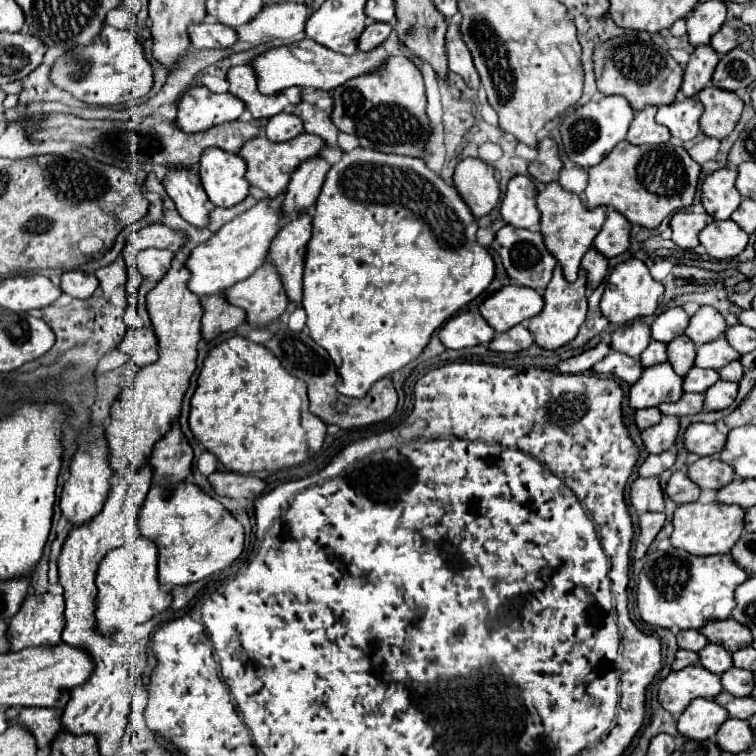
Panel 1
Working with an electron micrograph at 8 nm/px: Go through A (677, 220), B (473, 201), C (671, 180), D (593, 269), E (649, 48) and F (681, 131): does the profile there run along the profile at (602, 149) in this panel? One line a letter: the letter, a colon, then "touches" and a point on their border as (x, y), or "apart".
A: apart
B: apart
C: touches (605, 156)
D: apart
E: touches (622, 96)
F: apart

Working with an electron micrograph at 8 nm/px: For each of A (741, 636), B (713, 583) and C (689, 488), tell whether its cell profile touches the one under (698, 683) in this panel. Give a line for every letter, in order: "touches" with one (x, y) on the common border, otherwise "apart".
A: apart
B: apart
C: apart

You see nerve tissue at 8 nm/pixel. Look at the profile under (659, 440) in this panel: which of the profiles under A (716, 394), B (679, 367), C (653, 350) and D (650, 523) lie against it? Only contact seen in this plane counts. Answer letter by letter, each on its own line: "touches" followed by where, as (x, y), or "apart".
A: apart
B: apart
C: apart
D: apart

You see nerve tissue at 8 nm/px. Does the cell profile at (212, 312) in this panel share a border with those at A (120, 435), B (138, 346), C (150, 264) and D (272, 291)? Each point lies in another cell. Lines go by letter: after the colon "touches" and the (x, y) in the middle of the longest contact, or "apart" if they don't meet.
A: touches (201, 318)
B: apart
C: apart
D: touches (234, 305)

